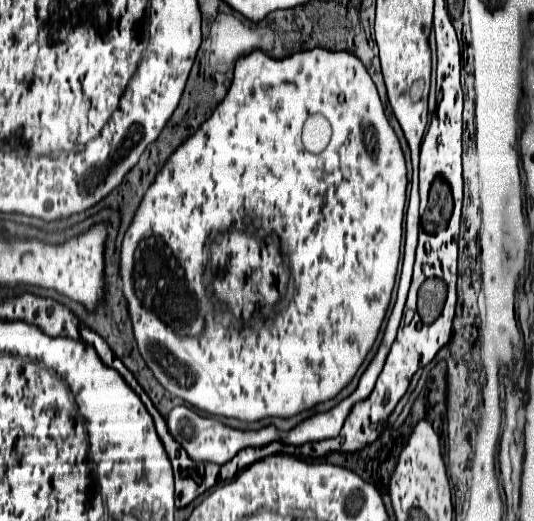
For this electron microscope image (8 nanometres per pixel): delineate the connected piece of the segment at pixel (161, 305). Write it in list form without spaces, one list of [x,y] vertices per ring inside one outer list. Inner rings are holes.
[[[319,48],[317,52],[313,50],[313,54],[307,54],[307,52],[303,52],[301,54],[301,72],[305,72],[305,74],[299,74],[299,78],[289,78],[289,80],[293,80],[293,82],[263,82],[263,78],[253,78],[253,52],[251,54],[247,54],[247,58],[239,58],[239,62],[235,64],[235,72],[233,72],[233,82],[231,82],[231,86],[229,86],[229,92],[227,92],[227,96],[223,98],[223,102],[213,110],[213,114],[197,128],[197,132],[195,134],[191,134],[169,158],[167,158],[167,162],[163,164],[163,168],[157,172],[157,176],[155,176],[155,180],[153,180],[153,184],[147,188],[147,192],[145,192],[145,196],[143,196],[143,200],[141,200],[141,204],[139,204],[139,208],[137,208],[137,212],[135,212],[135,216],[133,216],[133,222],[131,222],[131,226],[129,226],[129,230],[125,232],[125,236],[123,236],[123,242],[121,242],[121,260],[119,260],[119,278],[121,278],[121,290],[123,290],[123,296],[125,296],[125,300],[127,300],[127,310],[129,310],[129,318],[131,318],[131,326],[133,326],[133,336],[135,336],[135,342],[137,342],[137,348],[139,348],[139,354],[143,356],[143,360],[145,360],[145,364],[149,366],[149,370],[153,372],[153,376],[157,378],[157,382],[167,390],[167,392],[171,392],[173,396],[179,396],[179,398],[183,398],[185,402],[189,402],[191,406],[195,406],[197,410],[203,410],[203,412],[207,412],[207,414],[211,414],[211,416],[223,416],[223,418],[237,418],[237,420],[241,420],[241,422],[257,422],[257,420],[263,420],[263,418],[291,418],[291,416],[297,416],[299,412],[303,412],[303,410],[311,410],[313,406],[317,406],[319,402],[325,402],[325,400],[333,400],[351,380],[353,380],[353,376],[357,374],[357,370],[361,368],[361,364],[363,364],[363,360],[365,360],[365,356],[369,354],[369,350],[373,348],[373,344],[375,344],[375,340],[377,340],[377,334],[379,334],[379,328],[381,328],[381,324],[383,324],[383,318],[385,318],[385,312],[387,312],[387,308],[389,308],[389,302],[391,302],[391,292],[393,292],[393,286],[395,286],[395,276],[397,276],[397,264],[399,264],[399,256],[401,256],[401,236],[403,236],[403,214],[405,214],[405,205],[406,205],[406,197],[407,197],[407,166],[405,166],[405,158],[403,158],[403,152],[401,152],[401,146],[399,146],[399,140],[397,140],[397,136],[395,136],[395,132],[393,132],[393,128],[391,128],[391,124],[387,122],[387,118],[385,118],[385,112],[383,112],[383,104],[381,104],[381,100],[379,100],[379,94],[377,94],[377,88],[375,88],[375,84],[373,84],[373,80],[371,80],[371,76],[369,76],[369,72],[367,72],[367,68],[363,66],[363,62],[355,56],[355,54],[351,54],[351,52],[345,52],[345,50],[341,50],[341,52],[331,52],[331,50],[323,50],[323,48]],[[309,112],[319,112],[319,114],[323,114],[323,116],[327,116],[327,120],[331,122],[331,126],[333,126],[333,136],[331,136],[331,142],[329,142],[329,146],[323,150],[323,154],[309,154],[305,148],[303,148],[303,143],[301,140],[303,122],[305,122],[305,118],[309,116]],[[269,234],[273,234],[273,236],[277,236],[279,238],[279,242],[281,242],[281,248],[277,248],[275,246],[275,250],[271,250],[269,248],[269,244],[265,242],[265,236],[269,236]],[[259,242],[265,242],[265,250],[259,250]],[[209,258],[215,258],[215,264],[221,268],[221,272],[223,272],[223,278],[219,279],[217,276],[215,278],[211,278],[211,272],[219,272],[219,270],[215,270],[215,264],[211,262],[211,266],[209,266],[209,270],[207,270],[207,288],[205,288],[205,284],[203,284],[203,270],[205,270],[205,264],[207,264],[207,260]],[[215,306],[221,310],[221,312],[231,312],[231,314],[235,314],[235,326],[237,328],[241,328],[241,330],[227,330],[223,324],[217,324],[215,322]]]

